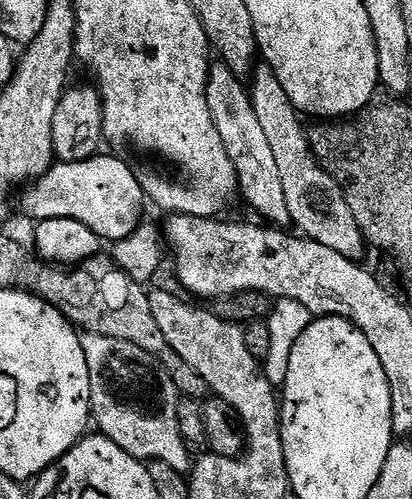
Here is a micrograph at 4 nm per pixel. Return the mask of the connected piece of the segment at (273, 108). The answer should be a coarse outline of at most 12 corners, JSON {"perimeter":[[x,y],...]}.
{"perimeter":[[266,62],[249,91],[291,224],[350,260],[363,232]]}

